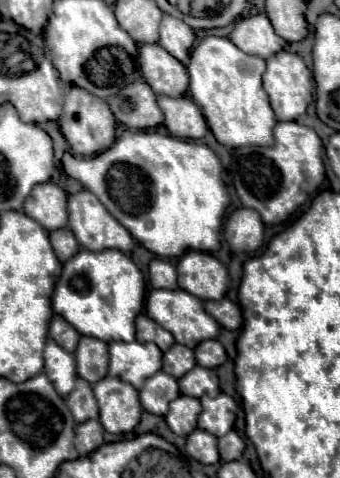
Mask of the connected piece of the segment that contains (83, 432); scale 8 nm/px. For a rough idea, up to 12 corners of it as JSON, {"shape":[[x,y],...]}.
{"shape":[[99,420],[77,426],[75,448],[81,456],[103,444]]}

